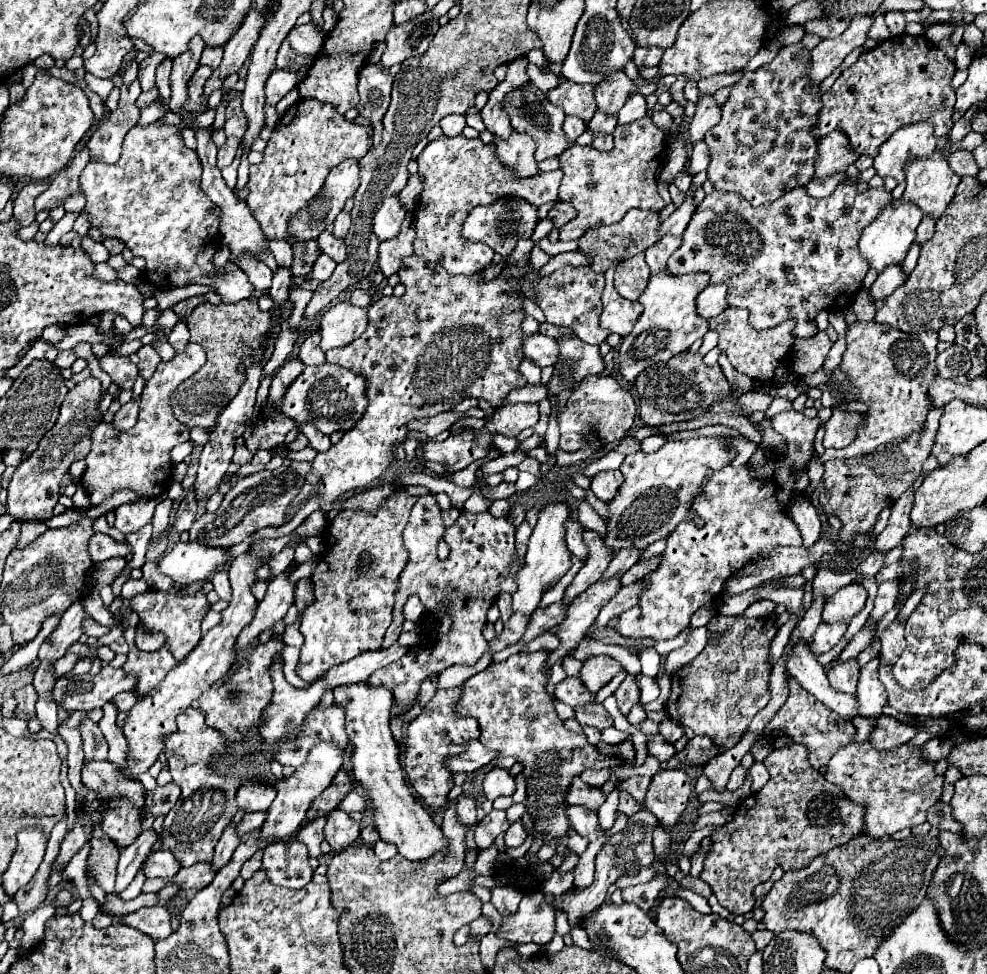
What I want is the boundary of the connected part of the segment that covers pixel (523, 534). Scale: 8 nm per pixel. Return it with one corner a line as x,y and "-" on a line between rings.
524,519
524,523
522,523
522,525
518,527
518,531
516,531
516,555
524,555
530,533
532,533
532,527
530,527
528,521

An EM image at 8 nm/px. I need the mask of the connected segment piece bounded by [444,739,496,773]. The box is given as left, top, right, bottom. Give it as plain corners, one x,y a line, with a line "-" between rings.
470,739
468,747
460,755
450,755
444,759
446,769
452,773
474,773
480,767
488,765
496,757
496,751
486,749
478,739

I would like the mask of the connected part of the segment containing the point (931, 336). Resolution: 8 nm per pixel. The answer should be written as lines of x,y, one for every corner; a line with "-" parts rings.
856,321
848,327
846,333
846,353
842,355
840,371
848,377
848,381
858,389
858,401
868,407
868,413
864,413
864,421
858,427
858,437
856,441
846,447
846,449
826,449
826,453
820,457
824,463
828,459
838,459
838,457
858,457
864,453
872,453
876,447
886,445
886,443
900,443
908,439
910,435
918,433
924,427
924,419
932,407
930,395
928,395
928,385
936,379
936,345
938,345
938,333
934,331
922,331
918,335
898,331
888,325
880,325
876,321

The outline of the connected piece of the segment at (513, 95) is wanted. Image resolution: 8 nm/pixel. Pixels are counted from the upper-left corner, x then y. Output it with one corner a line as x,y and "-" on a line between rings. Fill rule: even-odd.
514,87
512,91
508,91
508,95
504,97
502,103
504,111
510,117
512,129
518,133
526,133
534,139
534,143
538,145
536,149
536,161
544,161
550,157
558,157
564,153
564,149
568,147
566,135
562,131
562,121
564,121
564,111
560,111
560,107
554,107
552,103
548,103
548,99
544,99
544,93
540,91
540,95
536,93
536,89
532,91
530,87

